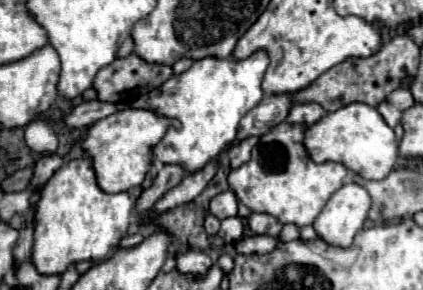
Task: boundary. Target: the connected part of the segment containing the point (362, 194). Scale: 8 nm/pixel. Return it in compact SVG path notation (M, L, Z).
M358 183L342 185L320 211L314 229L334 247L350 247L370 211L370 195Z

